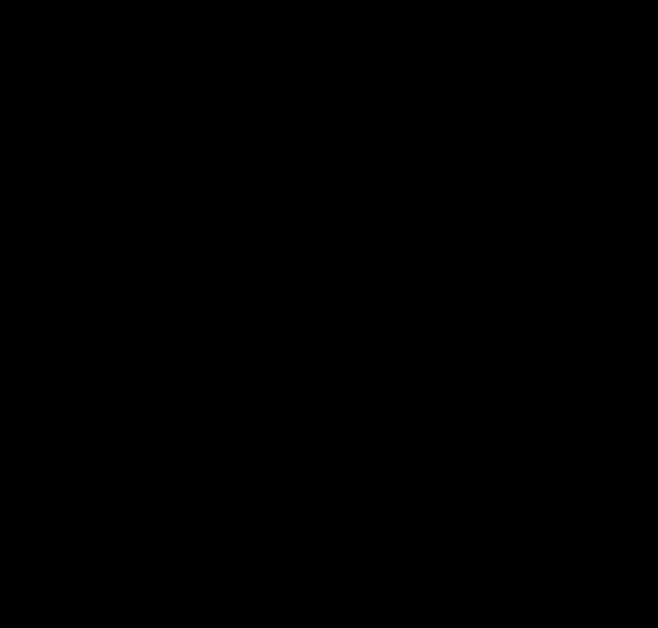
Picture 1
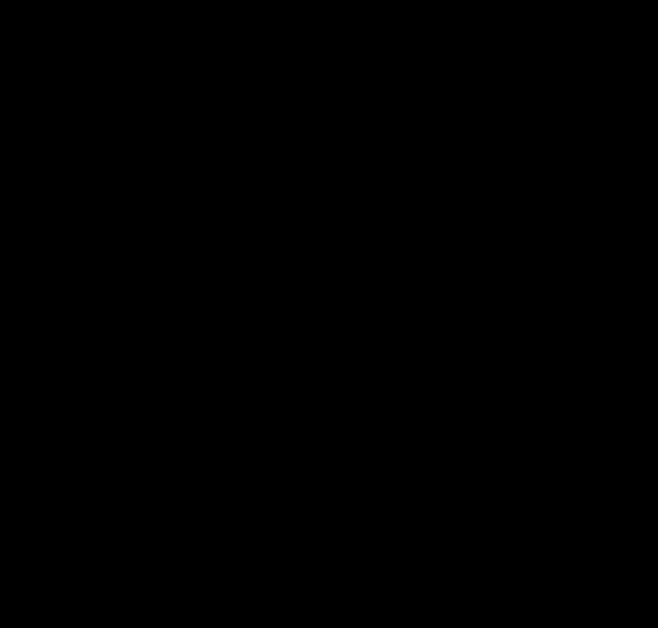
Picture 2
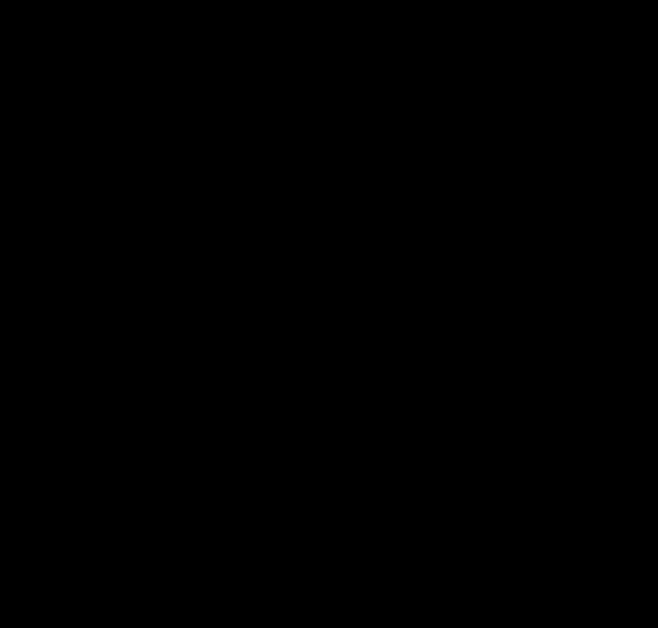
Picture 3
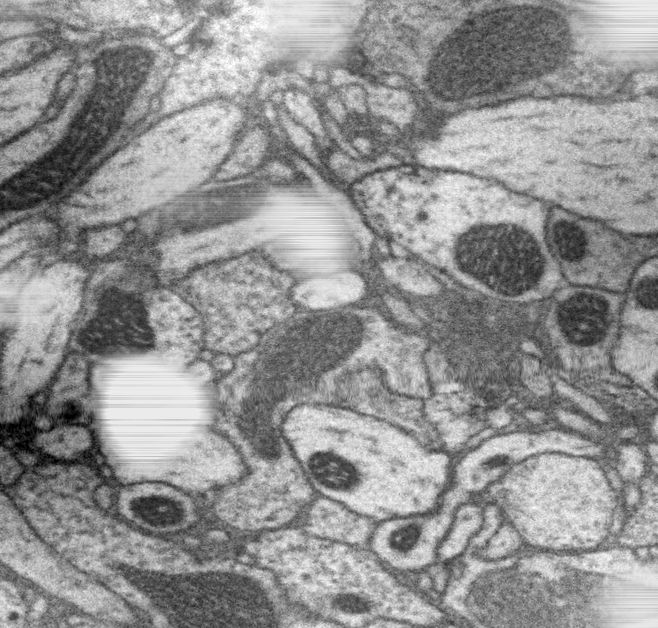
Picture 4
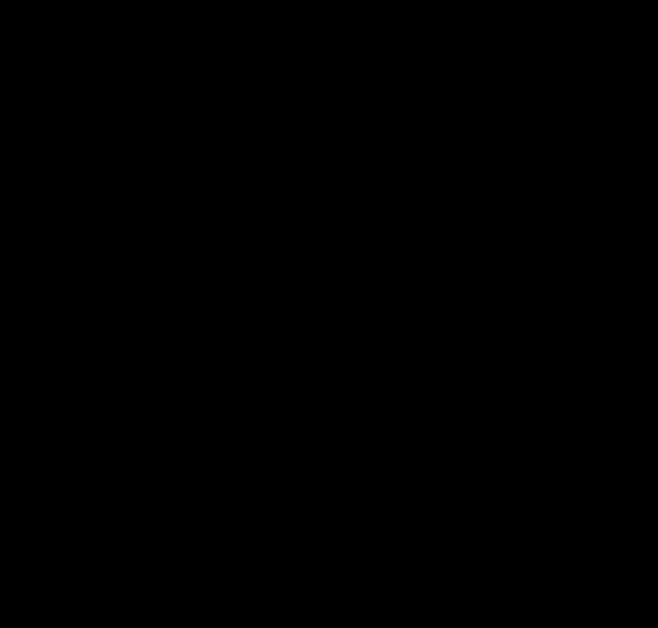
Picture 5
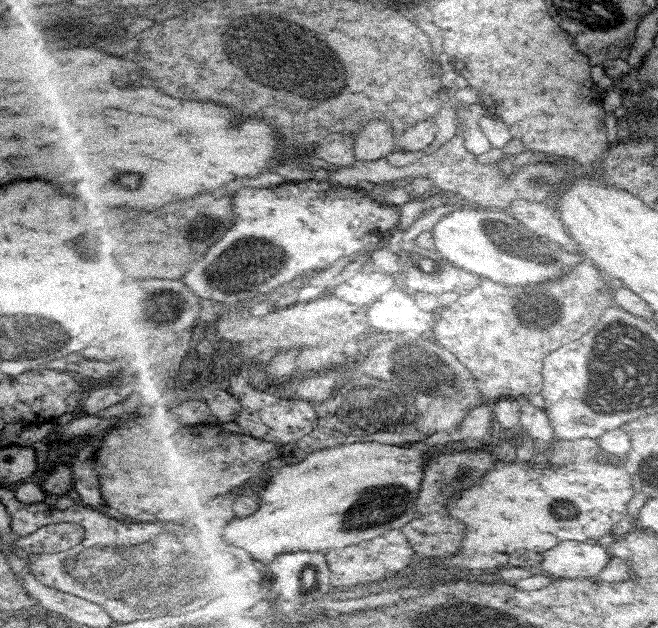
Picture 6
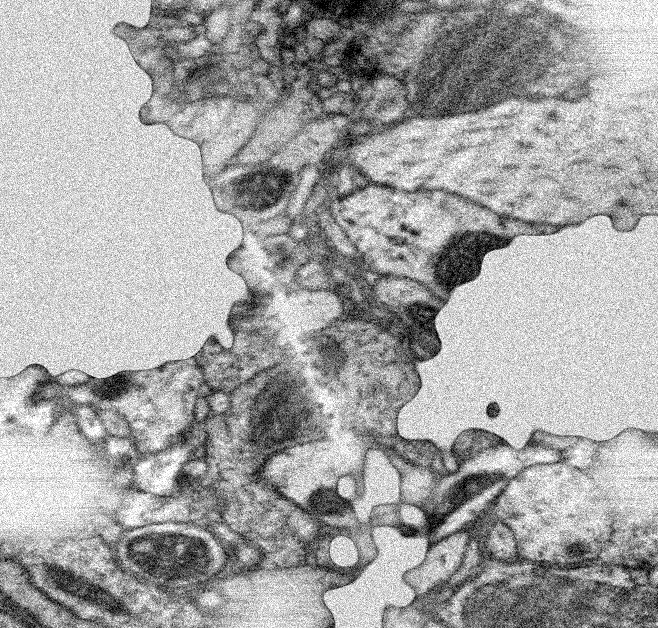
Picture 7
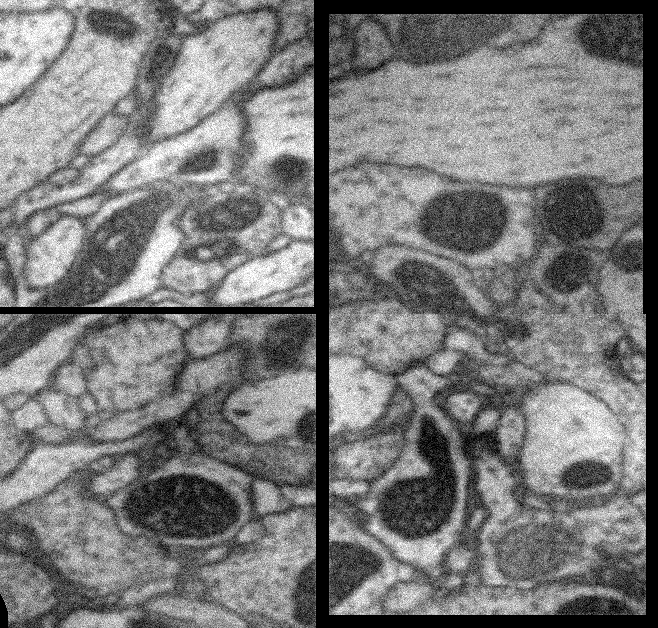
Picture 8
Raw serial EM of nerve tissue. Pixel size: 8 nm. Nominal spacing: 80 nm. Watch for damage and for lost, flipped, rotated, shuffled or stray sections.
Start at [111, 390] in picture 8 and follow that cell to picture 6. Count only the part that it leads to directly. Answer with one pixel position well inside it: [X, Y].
[619, 371]

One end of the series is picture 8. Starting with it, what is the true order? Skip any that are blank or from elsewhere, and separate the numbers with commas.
8, 7, 4, 6

